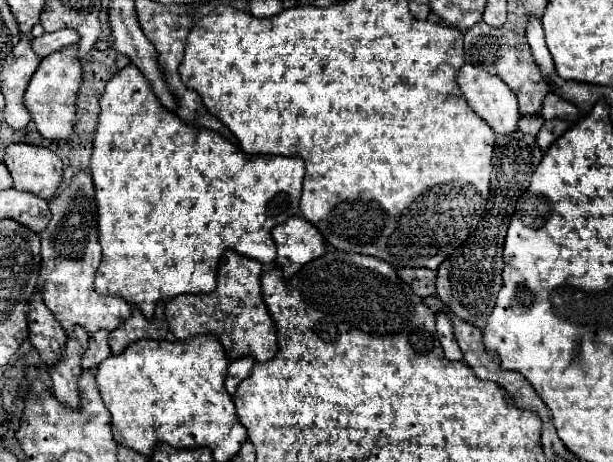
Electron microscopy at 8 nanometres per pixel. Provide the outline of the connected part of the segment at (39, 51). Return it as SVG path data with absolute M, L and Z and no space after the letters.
M59 29L55 33L43 33L41 37L31 37L31 49L39 59L75 43L79 43L79 35L73 29Z

